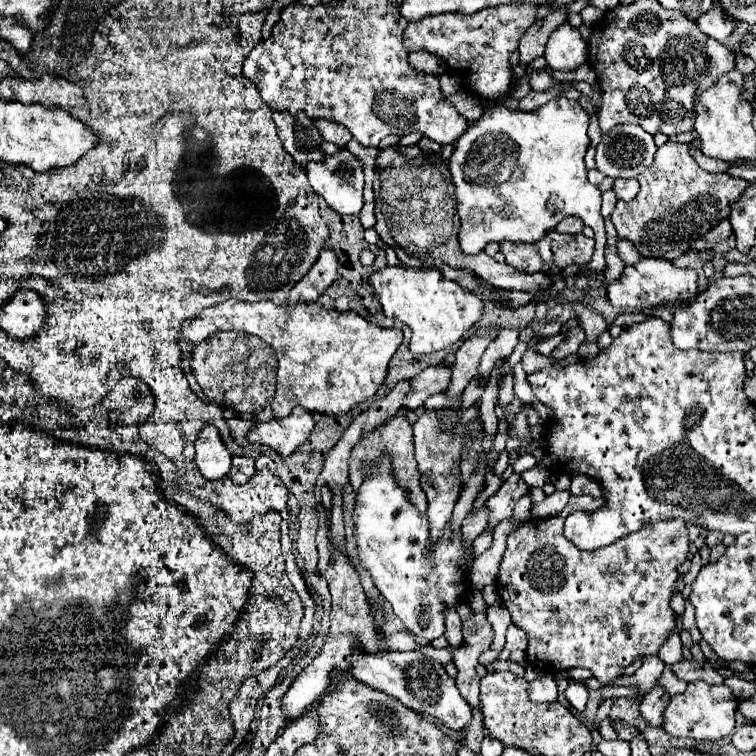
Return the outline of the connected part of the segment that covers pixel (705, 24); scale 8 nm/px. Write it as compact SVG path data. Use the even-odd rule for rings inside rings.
M712 7L712 11L700 15L700 19L696 19L696 25L708 37L712 37L720 43L724 43L730 37L730 33L736 29L736 21L732 21L728 15L724 15L724 11L720 7Z

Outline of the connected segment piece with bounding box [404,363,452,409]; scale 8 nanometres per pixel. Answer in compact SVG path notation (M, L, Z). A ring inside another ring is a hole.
M444 363L432 365L422 373L418 373L414 379L410 379L410 391L404 399L404 407L410 407L410 409L422 407L430 395L442 393L444 389L448 389L450 375L452 375L452 367Z

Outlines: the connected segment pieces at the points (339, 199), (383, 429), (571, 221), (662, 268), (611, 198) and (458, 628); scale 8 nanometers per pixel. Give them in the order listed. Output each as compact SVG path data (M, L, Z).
M340 149L334 155L324 155L322 161L310 161L306 167L308 179L312 189L328 203L330 209L334 209L338 215L358 215L364 201L362 201L362 189L364 189L364 163L352 155L348 149Z
M394 415L390 417L384 425L376 427L374 431L368 431L362 435L362 439L352 447L352 455L350 455L350 485L356 489L362 483L364 471L362 471L362 461L370 463L374 461L380 451L392 451L392 461L396 467L396 479L400 485L406 485L412 491L412 501L416 503L416 507L420 507L420 511L426 509L426 495L420 487L420 471L418 471L418 463L414 457L414 437L412 437L412 425L408 423L406 415Z
M568 217L568 219L563 219L555 230L564 234L576 234L582 231L582 227L584 227L584 223L580 217Z
M642 259L636 265L626 265L622 275L608 283L608 301L616 307L634 307L634 309L650 309L660 303L680 303L692 299L696 291L696 271L678 269L670 261L664 259Z
M610 189L610 191L606 191L606 193L602 193L602 215L608 219L610 217L610 213L612 213L612 207L616 205L616 193Z
M456 611L446 613L446 639L452 649L458 649L464 645L464 635L462 635L462 621Z

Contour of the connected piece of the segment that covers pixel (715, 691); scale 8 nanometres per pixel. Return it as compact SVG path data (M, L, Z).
M704 681L688 683L688 689L682 695L674 695L670 705L664 711L664 723L668 735L692 737L692 739L722 739L734 731L734 711L738 699L726 685L708 685Z

